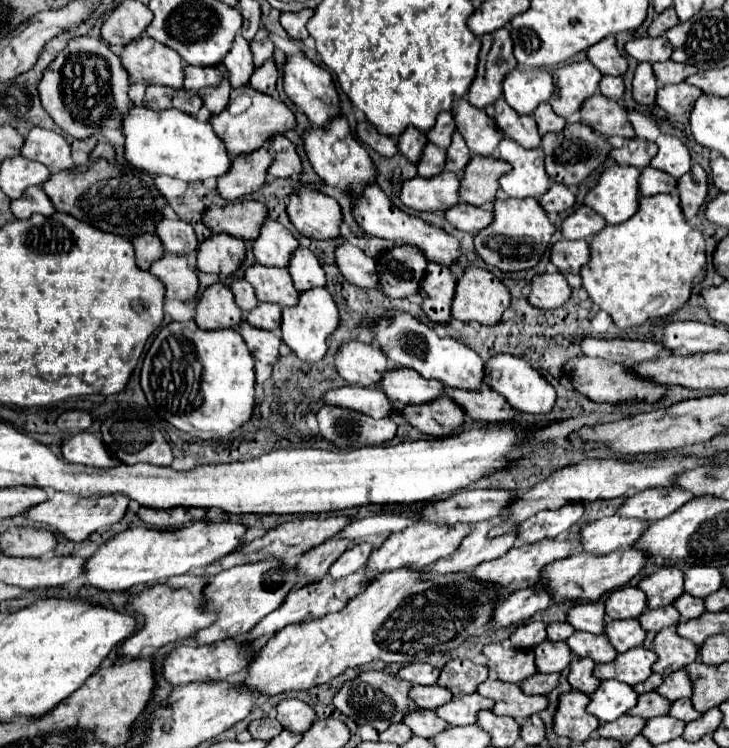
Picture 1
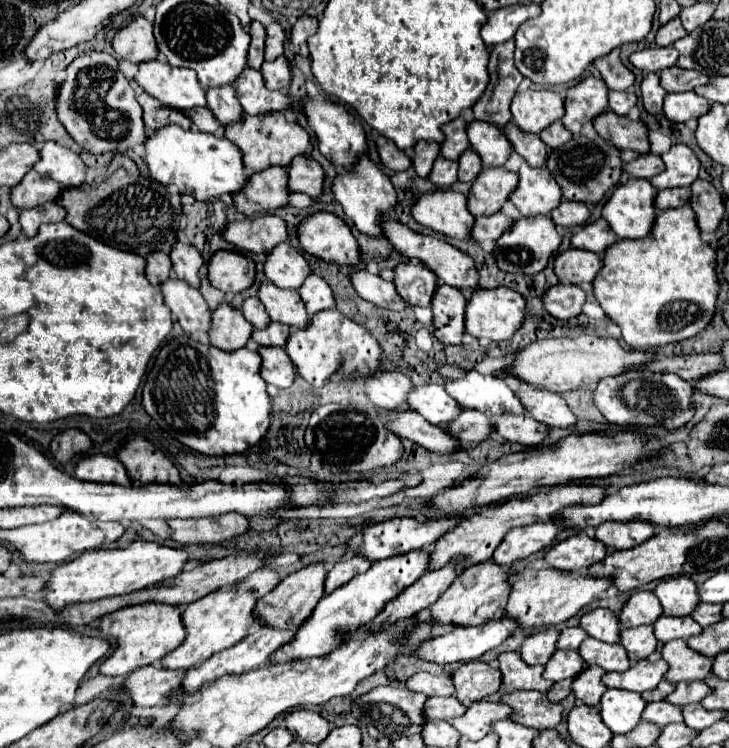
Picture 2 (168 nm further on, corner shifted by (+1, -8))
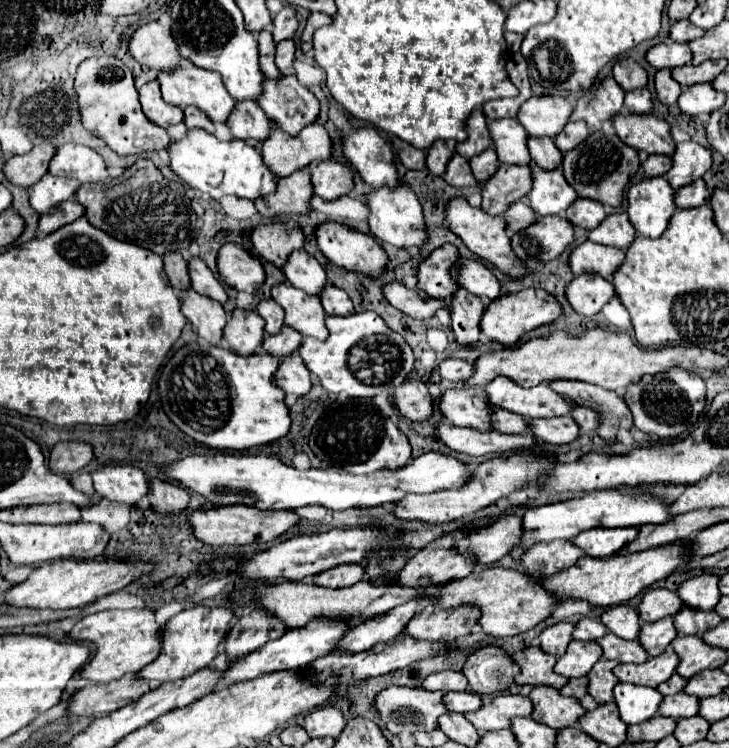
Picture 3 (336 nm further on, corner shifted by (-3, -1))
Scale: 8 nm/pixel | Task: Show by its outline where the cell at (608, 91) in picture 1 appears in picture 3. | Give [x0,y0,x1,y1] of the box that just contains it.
[624,88,654,114]

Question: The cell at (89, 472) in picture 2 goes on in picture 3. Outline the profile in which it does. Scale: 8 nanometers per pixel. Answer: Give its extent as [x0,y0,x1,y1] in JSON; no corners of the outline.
[92,466,148,508]

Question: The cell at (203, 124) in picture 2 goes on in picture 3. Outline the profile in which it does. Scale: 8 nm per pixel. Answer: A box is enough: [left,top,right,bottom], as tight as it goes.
[184,106,214,132]

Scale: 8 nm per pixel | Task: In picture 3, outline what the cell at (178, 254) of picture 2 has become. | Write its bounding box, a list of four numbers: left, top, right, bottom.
[188,258,228,304]

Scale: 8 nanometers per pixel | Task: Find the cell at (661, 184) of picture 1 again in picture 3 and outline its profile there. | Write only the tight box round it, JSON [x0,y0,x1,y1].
[676,180,710,208]

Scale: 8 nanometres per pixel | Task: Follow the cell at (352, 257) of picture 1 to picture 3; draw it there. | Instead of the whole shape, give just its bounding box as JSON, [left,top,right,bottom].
[384,282,446,320]

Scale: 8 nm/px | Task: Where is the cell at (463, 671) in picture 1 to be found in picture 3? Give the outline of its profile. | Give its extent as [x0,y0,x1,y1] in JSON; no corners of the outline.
[462,646,514,694]

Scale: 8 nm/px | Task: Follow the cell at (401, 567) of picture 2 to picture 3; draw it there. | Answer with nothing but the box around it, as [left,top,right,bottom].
[222,620,348,686]

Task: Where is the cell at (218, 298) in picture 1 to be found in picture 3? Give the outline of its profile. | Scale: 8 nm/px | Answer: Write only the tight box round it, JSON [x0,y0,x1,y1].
[224,310,264,356]

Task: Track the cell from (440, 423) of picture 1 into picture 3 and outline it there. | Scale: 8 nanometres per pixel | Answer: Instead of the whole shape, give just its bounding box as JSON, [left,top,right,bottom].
[492,408,530,434]

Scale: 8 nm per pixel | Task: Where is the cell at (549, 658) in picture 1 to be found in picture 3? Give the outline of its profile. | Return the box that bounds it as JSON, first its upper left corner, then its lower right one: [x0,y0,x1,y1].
[554,640,602,678]

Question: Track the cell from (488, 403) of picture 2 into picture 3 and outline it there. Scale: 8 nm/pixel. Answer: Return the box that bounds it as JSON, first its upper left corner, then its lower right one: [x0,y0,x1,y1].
[486,378,576,418]

